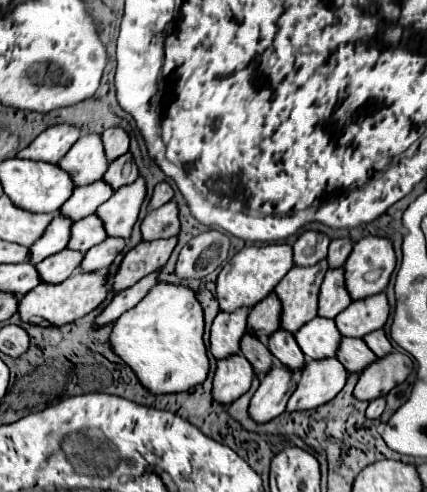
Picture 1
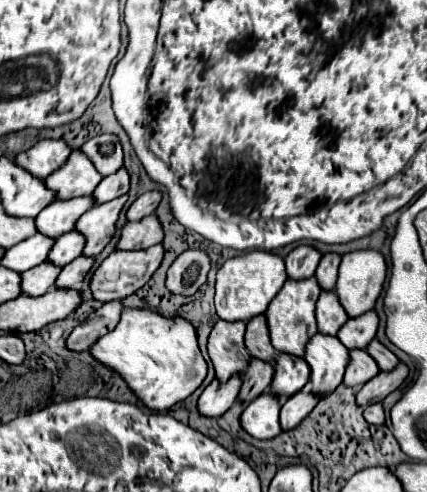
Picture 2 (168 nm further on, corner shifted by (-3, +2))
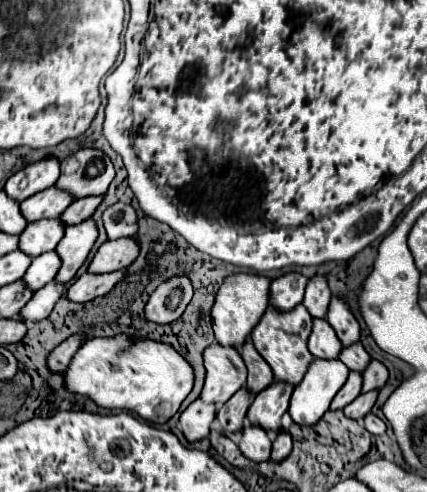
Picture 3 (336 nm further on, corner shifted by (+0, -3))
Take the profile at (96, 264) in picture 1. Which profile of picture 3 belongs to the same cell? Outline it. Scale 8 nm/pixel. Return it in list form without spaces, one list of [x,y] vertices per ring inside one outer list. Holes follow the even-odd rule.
[[[54,281],[48,283],[46,287],[38,289],[32,295],[32,299],[26,303],[26,307],[22,307],[18,319],[24,323],[36,323],[36,321],[46,319],[60,297],[62,297],[62,287],[56,285]]]

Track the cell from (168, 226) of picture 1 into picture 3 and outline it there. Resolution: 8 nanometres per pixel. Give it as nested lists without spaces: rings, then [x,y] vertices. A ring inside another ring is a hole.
[[[132,237],[106,241],[88,265],[88,273],[112,273],[126,269],[138,257],[138,245]]]

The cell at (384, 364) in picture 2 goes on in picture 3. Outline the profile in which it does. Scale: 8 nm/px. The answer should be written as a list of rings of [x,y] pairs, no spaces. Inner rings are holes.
[[[372,361],[362,373],[362,393],[380,389],[388,379],[388,369],[380,361]]]

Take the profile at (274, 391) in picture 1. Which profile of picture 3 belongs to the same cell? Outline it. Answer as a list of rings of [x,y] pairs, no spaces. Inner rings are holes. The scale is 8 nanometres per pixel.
[[[246,421],[244,431],[242,431],[242,439],[240,439],[240,451],[246,459],[254,461],[254,463],[262,463],[270,457],[270,449],[272,443],[268,439],[268,433],[262,431],[260,427],[254,427]]]

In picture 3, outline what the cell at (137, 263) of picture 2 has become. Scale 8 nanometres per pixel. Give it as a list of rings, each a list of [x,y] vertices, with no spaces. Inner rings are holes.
[[[114,271],[114,273],[106,273],[106,275],[84,273],[66,289],[64,297],[68,301],[76,301],[76,303],[92,301],[94,297],[106,295],[106,291],[110,291],[122,277],[124,277],[124,271]]]

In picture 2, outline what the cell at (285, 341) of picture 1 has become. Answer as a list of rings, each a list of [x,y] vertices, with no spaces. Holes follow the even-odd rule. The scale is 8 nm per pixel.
[[[277,354],[275,358],[275,376],[271,392],[287,398],[299,392],[309,382],[309,364],[305,358],[289,358],[289,354]]]

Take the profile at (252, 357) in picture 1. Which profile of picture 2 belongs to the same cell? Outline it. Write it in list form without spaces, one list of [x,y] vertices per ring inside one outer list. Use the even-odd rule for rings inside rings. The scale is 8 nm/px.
[[[251,358],[247,372],[243,374],[243,388],[239,392],[239,400],[251,402],[261,392],[269,388],[269,382],[273,382],[273,364],[261,362],[259,358]]]

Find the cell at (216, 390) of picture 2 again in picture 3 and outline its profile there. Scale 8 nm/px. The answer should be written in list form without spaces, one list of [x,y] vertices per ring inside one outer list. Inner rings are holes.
[[[196,399],[182,415],[180,415],[180,429],[188,443],[196,443],[208,437],[210,425],[216,417],[214,405],[202,405],[200,399]]]

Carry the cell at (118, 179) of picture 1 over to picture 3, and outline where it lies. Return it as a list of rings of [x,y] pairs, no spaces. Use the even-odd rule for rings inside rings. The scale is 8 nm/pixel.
[[[102,195],[98,197],[82,197],[82,199],[76,199],[74,203],[70,203],[70,207],[62,213],[62,223],[68,227],[68,225],[78,225],[82,221],[86,221],[94,209],[100,205],[102,201]]]

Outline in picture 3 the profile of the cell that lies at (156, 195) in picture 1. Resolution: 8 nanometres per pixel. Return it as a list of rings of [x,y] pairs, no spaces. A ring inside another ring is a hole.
[[[114,203],[102,213],[102,223],[106,229],[108,239],[122,239],[132,237],[138,231],[138,217],[136,211],[126,203]]]

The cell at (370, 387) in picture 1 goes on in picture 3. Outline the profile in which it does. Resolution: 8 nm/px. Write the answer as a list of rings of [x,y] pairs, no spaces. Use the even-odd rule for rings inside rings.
[[[370,391],[370,393],[358,395],[358,399],[354,399],[354,403],[350,403],[350,405],[344,409],[344,415],[350,417],[350,419],[362,421],[362,419],[370,413],[376,397],[378,397],[378,391]]]

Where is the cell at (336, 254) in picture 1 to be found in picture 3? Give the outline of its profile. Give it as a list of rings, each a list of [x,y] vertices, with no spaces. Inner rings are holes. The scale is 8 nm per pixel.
[[[316,275],[306,285],[306,295],[304,295],[302,305],[308,309],[308,313],[314,319],[324,319],[326,317],[326,311],[328,311],[328,303],[330,303],[328,283],[326,283],[324,277]]]

